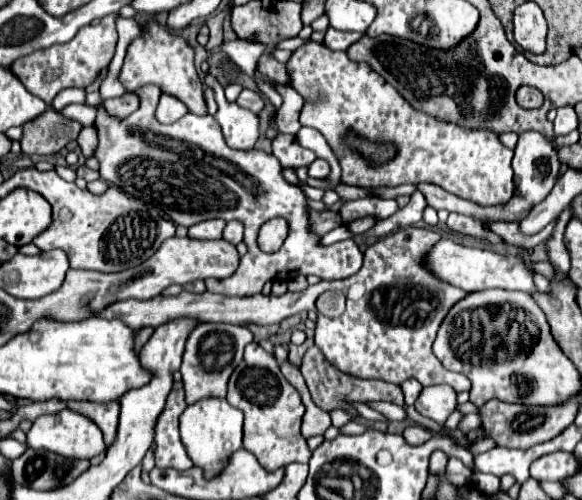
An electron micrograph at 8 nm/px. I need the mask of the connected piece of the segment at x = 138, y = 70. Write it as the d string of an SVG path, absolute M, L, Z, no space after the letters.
M149 22L147 28L149 30L141 38L135 38L129 44L127 56L125 56L125 62L123 62L123 68L119 72L119 82L127 88L127 92L135 92L141 86L155 84L155 86L161 88L163 94L171 94L171 96L179 98L187 106L187 110L191 114L207 116L207 104L205 104L205 98L203 98L203 84L199 80L199 74L197 74L197 68L195 68L195 62L193 62L193 48L183 38L175 36L173 32L169 32L165 26L157 26L155 22Z

